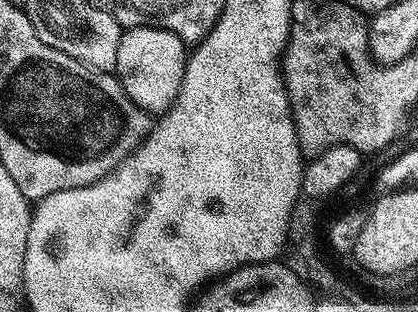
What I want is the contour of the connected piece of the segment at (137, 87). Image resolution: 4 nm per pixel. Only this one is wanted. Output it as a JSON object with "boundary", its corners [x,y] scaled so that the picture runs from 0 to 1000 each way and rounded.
{"boundary":[[[368,87],[301,93],[287,109],[273,234],[287,250],[289,279],[321,333],[359,369],[390,369],[402,359],[416,317],[426,317],[452,179],[445,135],[407,99]]]}

